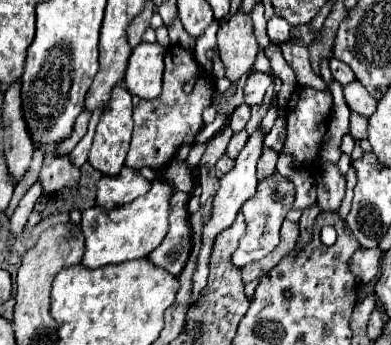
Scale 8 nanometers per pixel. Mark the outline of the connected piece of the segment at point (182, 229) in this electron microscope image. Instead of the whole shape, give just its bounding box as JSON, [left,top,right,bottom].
[150,192,192,276]

